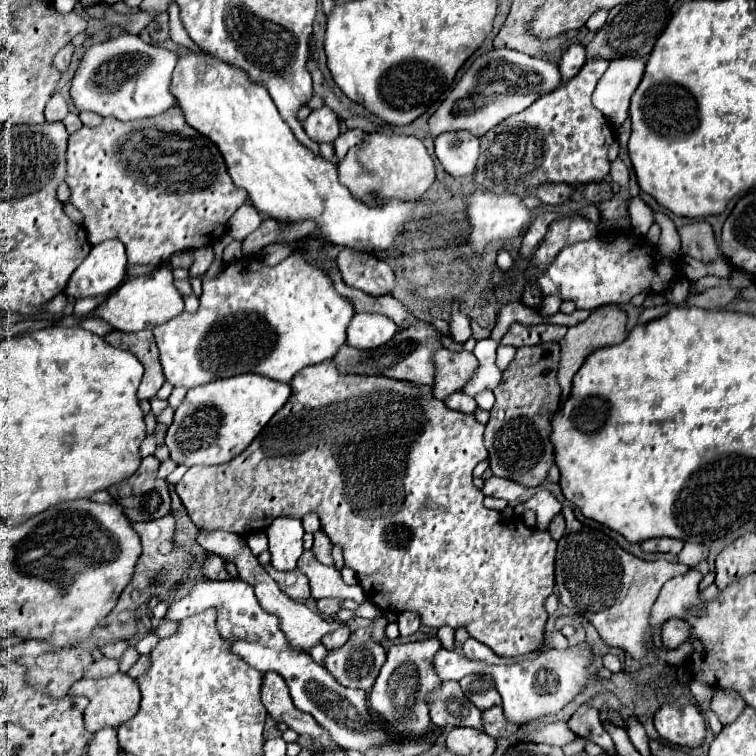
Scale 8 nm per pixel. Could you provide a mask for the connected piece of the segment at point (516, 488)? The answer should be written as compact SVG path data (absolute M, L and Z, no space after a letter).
M491 477L485 481L485 485L481 487L481 493L489 493L491 497L499 497L499 499L507 499L507 501L517 501L523 495L529 495L529 489L523 489L521 485L515 485L513 481L507 479L499 479L499 477Z

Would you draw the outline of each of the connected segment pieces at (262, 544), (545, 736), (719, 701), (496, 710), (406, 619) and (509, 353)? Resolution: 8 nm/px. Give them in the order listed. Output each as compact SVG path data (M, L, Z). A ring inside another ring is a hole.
M251 535L249 537L249 549L253 555L267 551L267 537L265 535Z
M557 721L557 723L545 725L543 729L535 731L529 737L529 741L535 741L537 744L549 743L549 745L559 745L559 747L563 747L563 745L575 741L575 739L577 739L577 735L567 729L565 721Z
M723 691L723 695L711 701L711 711L717 715L721 725L733 723L743 709L745 709L745 701L737 693L731 693L731 691Z
M491 707L491 709L485 709L485 711L483 711L483 729L485 729L487 735L499 739L499 737L509 737L509 735L515 733L519 727L517 727L517 725L511 725L511 723L505 719L501 707Z
M403 611L403 613L397 617L397 625L399 625L401 637L409 637L409 635L413 635L413 633L419 629L421 621L419 621L419 617L417 617L413 611Z
M500 345L496 351L495 364L501 371L504 371L513 357L515 357L515 349L513 347Z

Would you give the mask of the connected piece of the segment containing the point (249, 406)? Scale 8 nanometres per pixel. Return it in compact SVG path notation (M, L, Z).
M247 373L189 389L183 403L175 409L173 423L165 435L169 457L177 465L187 467L219 465L231 461L249 447L267 421L287 403L289 395L291 387L287 383Z

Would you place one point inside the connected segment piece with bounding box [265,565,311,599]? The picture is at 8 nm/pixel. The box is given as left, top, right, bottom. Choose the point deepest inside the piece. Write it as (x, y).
(295, 584)

